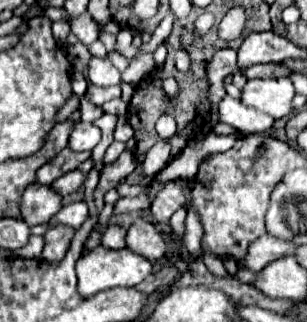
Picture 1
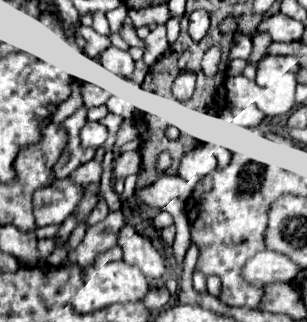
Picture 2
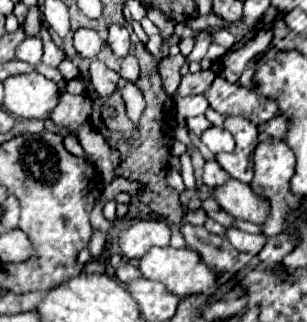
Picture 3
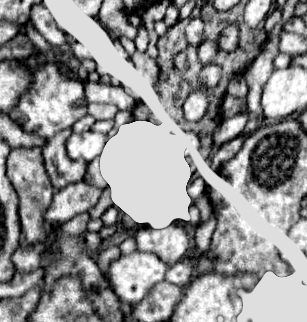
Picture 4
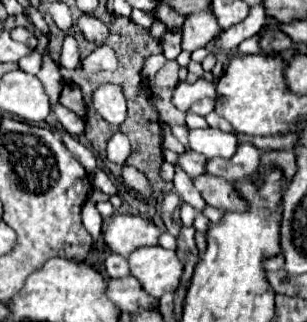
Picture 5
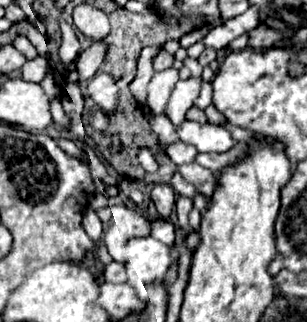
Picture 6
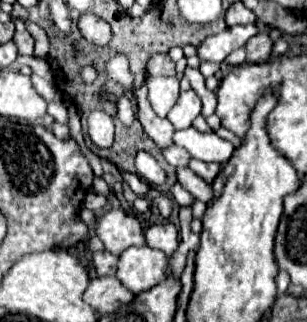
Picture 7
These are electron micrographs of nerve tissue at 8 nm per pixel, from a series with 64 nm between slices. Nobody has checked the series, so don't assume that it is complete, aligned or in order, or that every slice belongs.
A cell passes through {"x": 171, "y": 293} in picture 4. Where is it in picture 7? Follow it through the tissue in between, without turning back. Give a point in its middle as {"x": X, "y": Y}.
{"x": 105, "y": 294}

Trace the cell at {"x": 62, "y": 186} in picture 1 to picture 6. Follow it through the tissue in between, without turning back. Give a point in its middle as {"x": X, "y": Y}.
{"x": 180, "y": 152}

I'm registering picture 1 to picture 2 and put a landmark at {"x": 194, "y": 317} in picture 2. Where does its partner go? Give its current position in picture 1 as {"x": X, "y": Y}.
{"x": 208, "y": 292}

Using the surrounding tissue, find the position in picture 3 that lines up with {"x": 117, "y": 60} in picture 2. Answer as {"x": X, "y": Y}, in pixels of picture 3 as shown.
{"x": 199, "y": 75}

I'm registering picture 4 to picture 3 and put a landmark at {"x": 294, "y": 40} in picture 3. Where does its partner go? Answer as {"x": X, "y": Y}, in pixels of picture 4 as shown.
{"x": 3, "y": 47}

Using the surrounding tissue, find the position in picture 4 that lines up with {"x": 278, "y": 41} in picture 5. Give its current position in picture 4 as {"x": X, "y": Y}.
{"x": 19, "y": 48}

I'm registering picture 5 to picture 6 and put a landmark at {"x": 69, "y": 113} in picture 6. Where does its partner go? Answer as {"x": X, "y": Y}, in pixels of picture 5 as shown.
{"x": 66, "y": 105}

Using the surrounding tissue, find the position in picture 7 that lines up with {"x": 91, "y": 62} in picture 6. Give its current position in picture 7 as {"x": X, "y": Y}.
{"x": 94, "y": 70}

